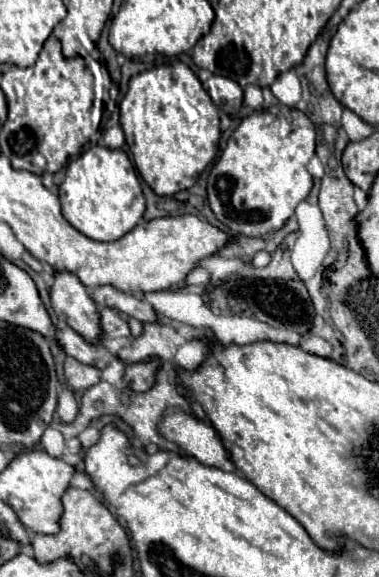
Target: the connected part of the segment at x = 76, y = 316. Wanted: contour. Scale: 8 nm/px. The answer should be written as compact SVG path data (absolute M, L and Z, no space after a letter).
M55 273L51 287L51 305L59 317L85 341L99 343L103 329L99 327L99 311L91 299L87 287L75 279L75 275Z

